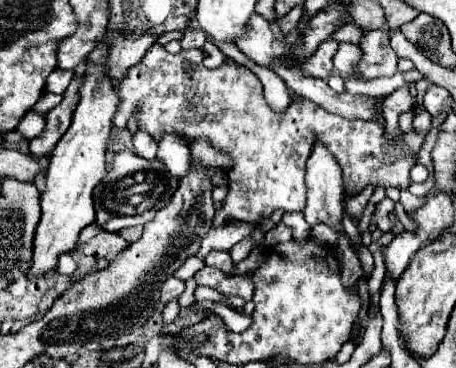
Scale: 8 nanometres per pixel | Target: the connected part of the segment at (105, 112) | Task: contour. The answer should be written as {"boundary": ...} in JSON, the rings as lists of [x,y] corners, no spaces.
{"boundary":[[[102,38],[98,42],[98,46],[88,56],[86,74],[84,74],[84,82],[82,82],[82,88],[80,88],[80,102],[78,102],[78,108],[74,112],[72,124],[66,130],[66,134],[60,138],[60,142],[56,144],[56,148],[52,150],[52,156],[50,156],[50,166],[48,166],[48,172],[46,172],[46,188],[40,194],[42,216],[40,216],[40,222],[38,222],[36,232],[34,232],[32,266],[28,270],[28,276],[44,276],[50,270],[54,270],[58,266],[58,256],[66,254],[66,252],[72,252],[78,244],[80,230],[96,220],[92,192],[106,174],[104,156],[106,156],[106,144],[108,144],[108,138],[110,138],[112,118],[114,118],[116,112],[118,112],[118,92],[116,92],[116,84],[106,78],[106,40]]]}

